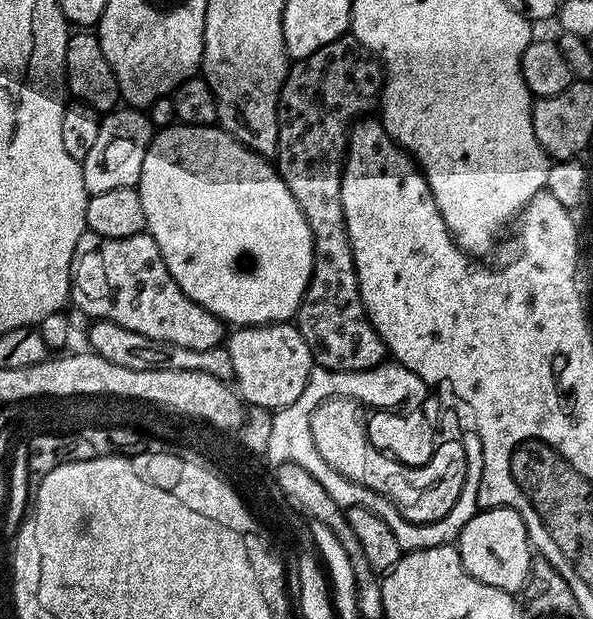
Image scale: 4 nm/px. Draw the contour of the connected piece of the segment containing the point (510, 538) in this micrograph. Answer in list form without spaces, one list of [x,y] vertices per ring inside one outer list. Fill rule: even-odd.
[[[485,508],[478,511],[461,530],[458,547],[462,566],[471,576],[478,578],[478,582],[486,582],[486,586],[513,594],[525,591],[532,575],[534,549],[522,518],[513,508]]]

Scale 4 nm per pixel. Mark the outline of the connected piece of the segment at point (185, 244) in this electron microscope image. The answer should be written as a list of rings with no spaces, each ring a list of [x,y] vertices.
[[[177,122],[170,128],[159,129],[149,142],[142,158],[142,174],[138,191],[142,198],[142,211],[146,214],[147,235],[154,238],[166,262],[166,270],[170,270],[174,282],[178,282],[180,289],[194,302],[198,302],[198,306],[210,310],[228,326],[278,324],[291,321],[295,317],[312,277],[312,263],[314,262],[312,235],[298,202],[294,202],[294,194],[290,194],[286,182],[282,182],[279,172],[265,157],[251,152],[245,144],[240,144],[229,132],[225,132],[219,126],[207,128]]]

